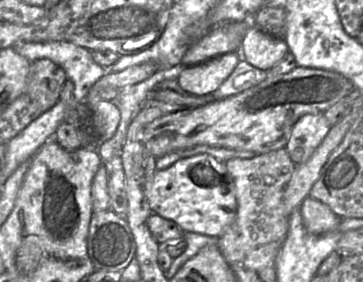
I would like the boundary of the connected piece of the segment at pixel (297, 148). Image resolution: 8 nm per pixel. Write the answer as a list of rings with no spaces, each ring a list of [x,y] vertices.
[[[324,114],[304,115],[295,122],[285,145],[295,166],[305,163],[312,156],[330,128]]]

